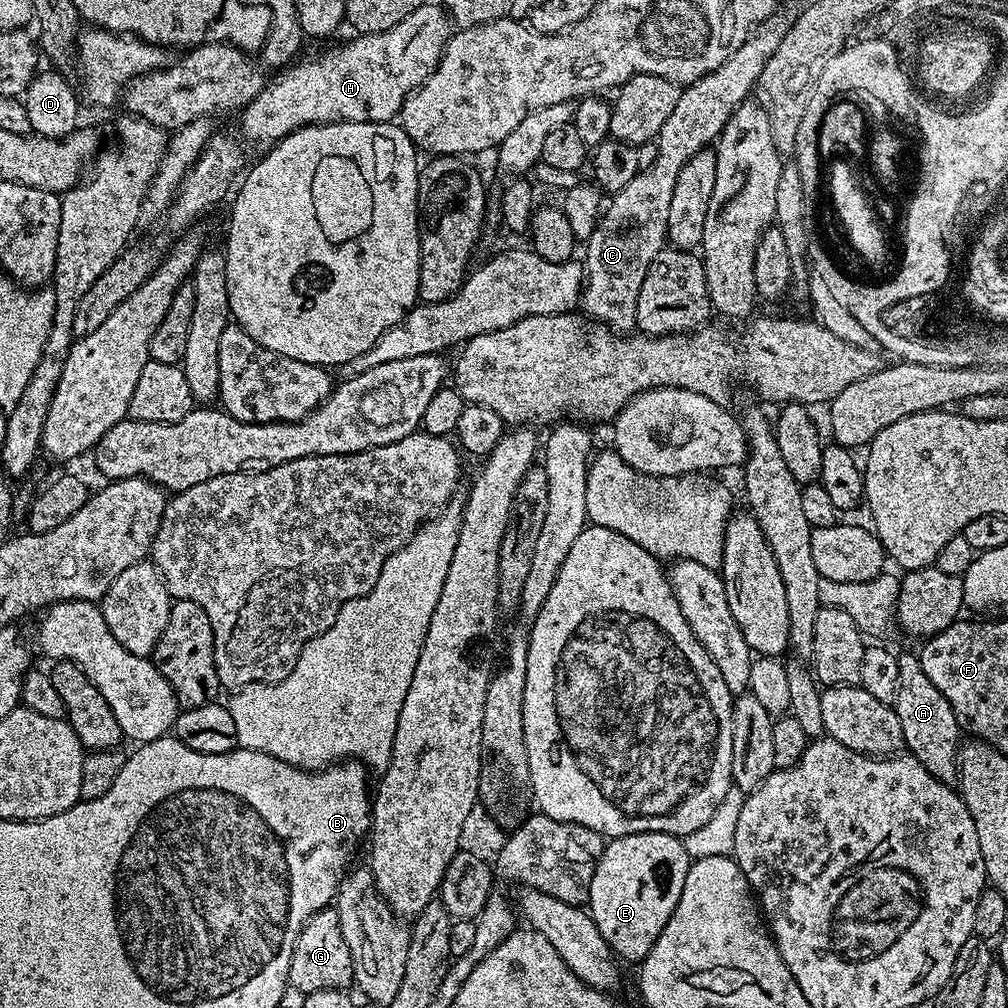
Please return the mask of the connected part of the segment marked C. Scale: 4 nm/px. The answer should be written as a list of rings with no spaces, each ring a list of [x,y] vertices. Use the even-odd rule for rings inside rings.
[[[761,27],[755,34],[749,35],[746,43],[738,46],[738,50],[734,50],[734,54],[730,54],[718,70],[681,91],[674,114],[666,118],[654,141],[656,157],[652,165],[641,167],[638,175],[609,199],[612,200],[609,204],[607,201],[596,229],[587,237],[588,253],[582,256],[586,273],[582,308],[591,319],[600,321],[613,333],[628,334],[636,328],[638,294],[642,290],[642,282],[646,282],[646,270],[650,270],[650,262],[654,262],[654,258],[658,258],[660,251],[666,247],[670,198],[674,195],[674,182],[678,182],[678,170],[682,170],[694,154],[709,147],[719,137],[732,117],[732,111],[751,97],[748,95],[757,87],[770,54],[778,50],[781,33],[768,27]]]

